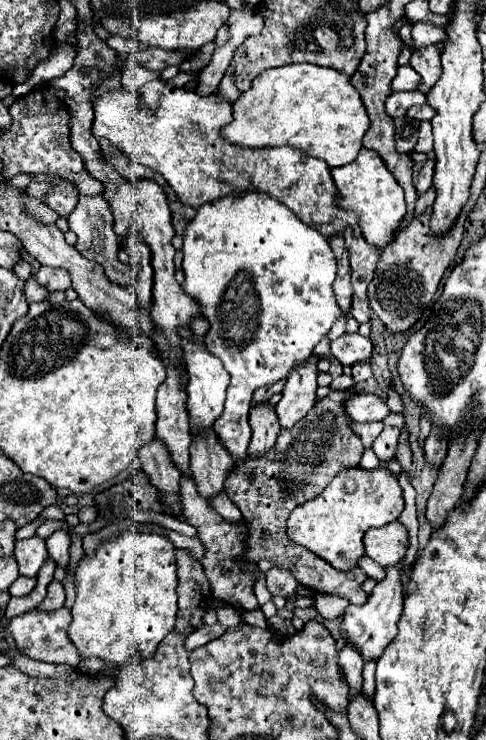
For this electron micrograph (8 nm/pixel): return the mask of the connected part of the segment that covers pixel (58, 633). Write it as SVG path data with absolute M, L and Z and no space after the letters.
M59 608L53 612L39 612L39 610L31 610L25 612L21 616L15 616L9 622L9 632L17 644L17 650L33 660L41 660L41 662L65 662L71 666L77 666L81 662L81 658L77 656L77 652L73 652L73 644L67 640L67 626L71 620L71 610L69 608Z

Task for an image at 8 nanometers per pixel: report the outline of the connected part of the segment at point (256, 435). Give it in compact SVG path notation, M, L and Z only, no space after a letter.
M265 404L265 408L251 408L249 424L251 424L251 430L253 430L251 444L249 444L249 450L247 450L247 458L243 458L239 462L267 454L273 448L277 434L279 434L277 414L275 414L275 408L271 404Z

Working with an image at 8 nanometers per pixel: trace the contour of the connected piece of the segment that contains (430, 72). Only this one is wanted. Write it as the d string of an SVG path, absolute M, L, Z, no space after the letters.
M425 46L425 48L417 48L413 50L411 56L411 66L419 72L421 76L421 92L429 92L429 88L439 80L441 76L441 60L439 60L439 50L435 46Z

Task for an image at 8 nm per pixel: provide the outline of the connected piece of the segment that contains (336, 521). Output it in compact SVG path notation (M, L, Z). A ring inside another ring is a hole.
M359 466L345 468L317 498L293 510L287 520L287 536L337 566L337 570L351 570L357 566L359 556L363 556L363 534L373 526L395 522L403 506L403 490L393 472L383 468L363 470Z

